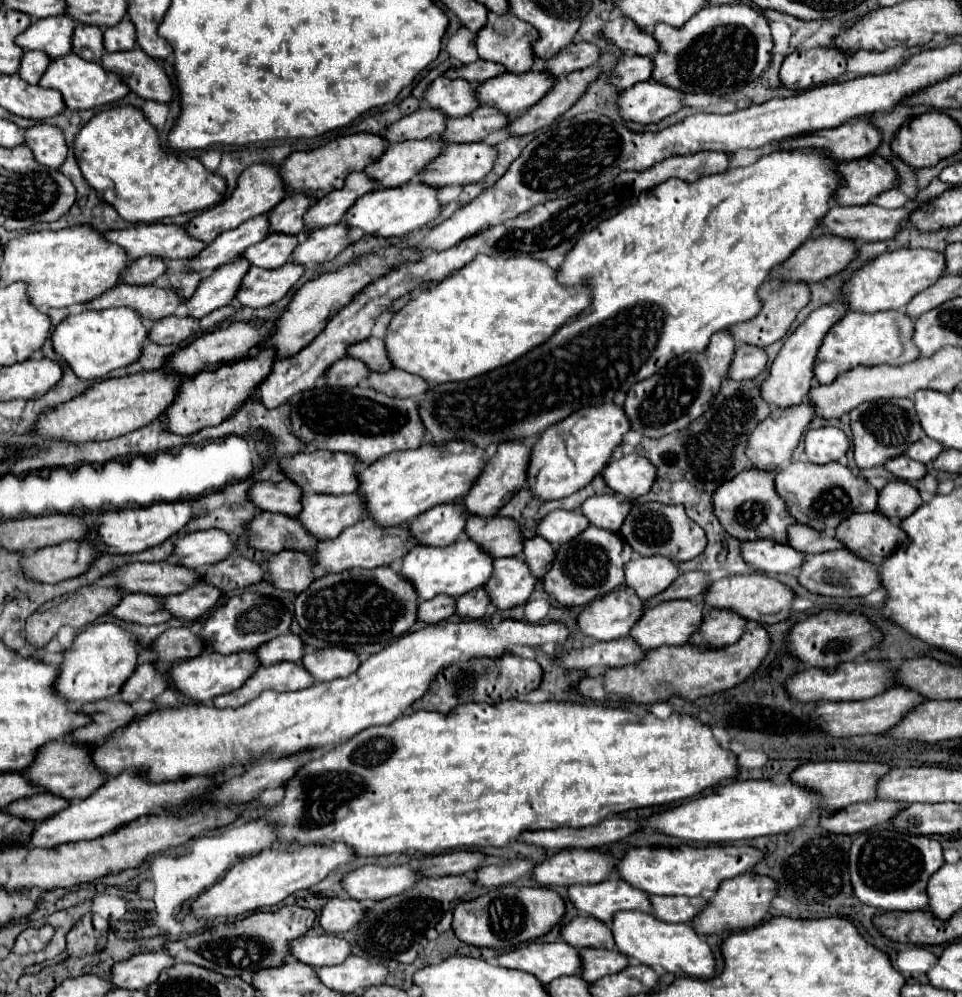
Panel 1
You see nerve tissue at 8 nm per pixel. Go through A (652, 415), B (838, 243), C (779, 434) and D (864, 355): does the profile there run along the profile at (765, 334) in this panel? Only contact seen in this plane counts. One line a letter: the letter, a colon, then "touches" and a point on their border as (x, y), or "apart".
A: touches (733, 336)
B: touches (790, 279)
C: apart
D: apart

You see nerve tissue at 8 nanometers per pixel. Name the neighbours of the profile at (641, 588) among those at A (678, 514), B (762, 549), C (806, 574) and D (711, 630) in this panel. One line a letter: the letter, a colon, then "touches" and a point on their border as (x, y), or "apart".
A: touches (656, 555)
B: apart
C: apart
D: apart

